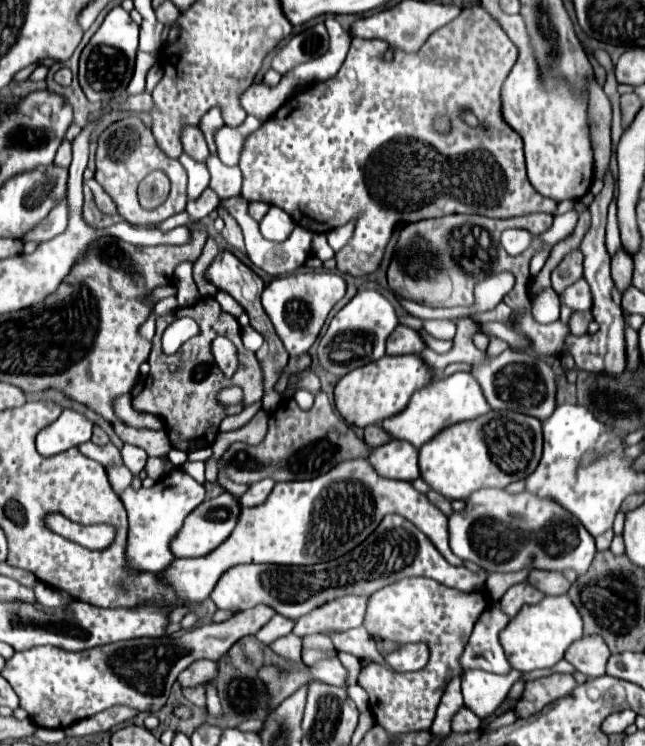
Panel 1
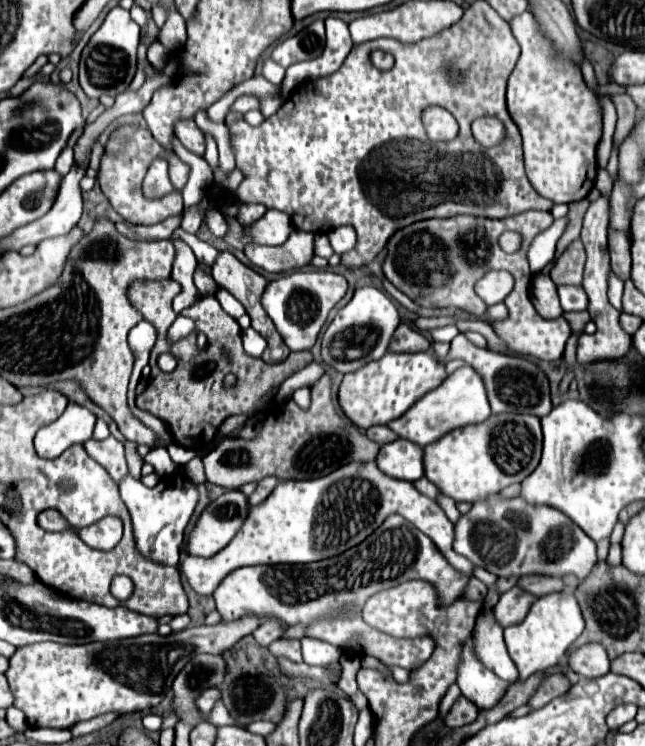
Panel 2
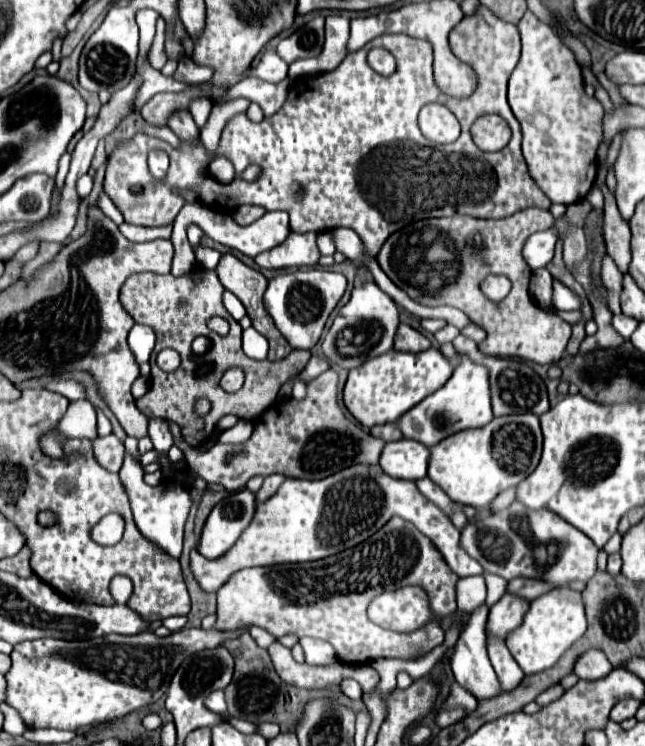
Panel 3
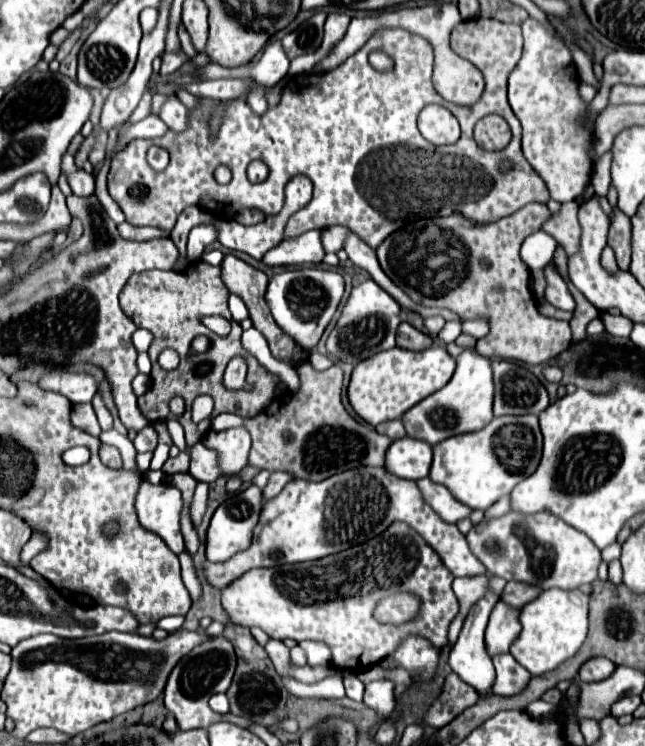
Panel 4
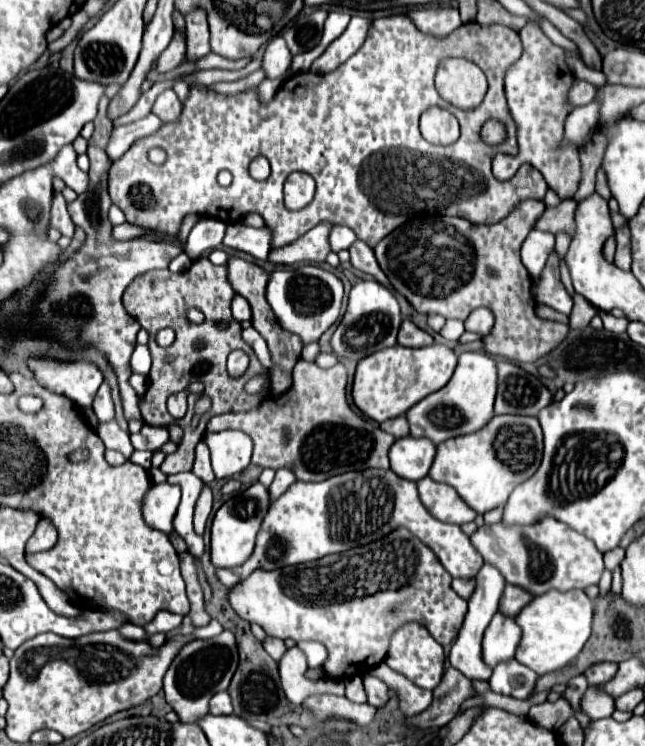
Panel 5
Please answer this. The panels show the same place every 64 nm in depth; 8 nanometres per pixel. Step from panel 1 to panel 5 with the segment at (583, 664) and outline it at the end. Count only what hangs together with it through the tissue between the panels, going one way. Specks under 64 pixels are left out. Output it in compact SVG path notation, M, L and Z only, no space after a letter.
M602 662L602 664L586 668L584 676L586 676L590 686L600 686L600 684L610 682L614 678L616 670L618 670L618 664L614 664L614 662Z

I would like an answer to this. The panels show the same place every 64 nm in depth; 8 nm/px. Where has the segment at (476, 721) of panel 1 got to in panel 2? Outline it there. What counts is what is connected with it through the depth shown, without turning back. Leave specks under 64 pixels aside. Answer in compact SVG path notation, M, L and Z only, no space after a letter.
M460 696L460 700L454 704L450 714L446 716L446 726L448 728L462 728L462 726L474 722L474 716L478 716L478 710L474 708L474 704L470 700L466 700L464 696Z

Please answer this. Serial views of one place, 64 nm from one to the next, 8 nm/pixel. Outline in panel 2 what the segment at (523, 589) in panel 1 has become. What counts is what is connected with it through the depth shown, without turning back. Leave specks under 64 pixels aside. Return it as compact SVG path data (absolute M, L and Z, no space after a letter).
M518 586L510 588L508 592L504 592L498 600L498 604L494 606L494 614L496 620L502 626L512 626L518 624L526 612L530 610L530 606L536 602L536 596L530 596L530 592L522 592Z

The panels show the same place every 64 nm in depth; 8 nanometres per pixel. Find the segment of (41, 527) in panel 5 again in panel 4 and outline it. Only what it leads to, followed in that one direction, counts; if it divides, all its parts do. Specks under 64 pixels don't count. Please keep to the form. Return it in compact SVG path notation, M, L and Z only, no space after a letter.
M32 534L32 538L26 542L26 546L22 548L22 564L28 566L28 562L32 560L34 554L38 554L40 550L44 550L44 538L40 534Z

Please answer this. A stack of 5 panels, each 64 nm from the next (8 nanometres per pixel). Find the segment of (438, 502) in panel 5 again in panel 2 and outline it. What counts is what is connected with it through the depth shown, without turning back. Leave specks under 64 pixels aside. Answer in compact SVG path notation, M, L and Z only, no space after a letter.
M420 478L420 480L416 480L416 482L414 482L414 486L418 488L418 492L422 492L424 496L428 496L428 498L432 498L432 500L440 494L440 492L438 492L438 488L436 488L428 478Z

